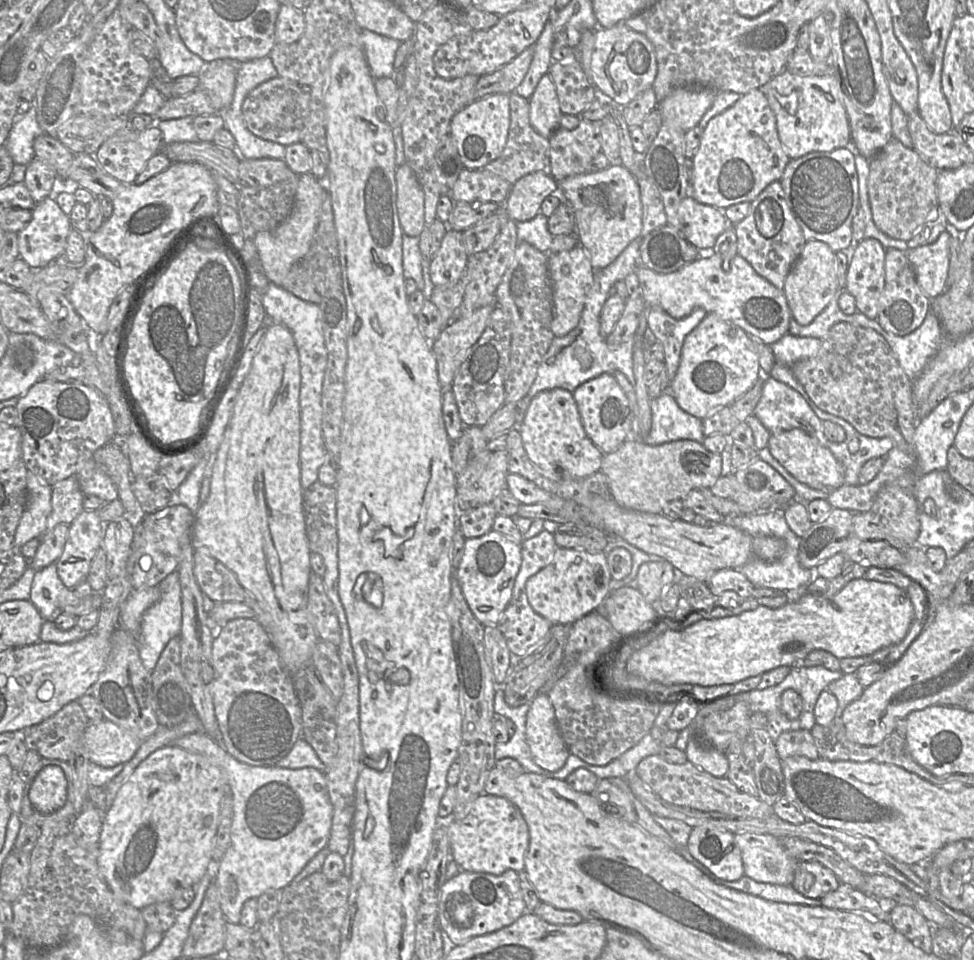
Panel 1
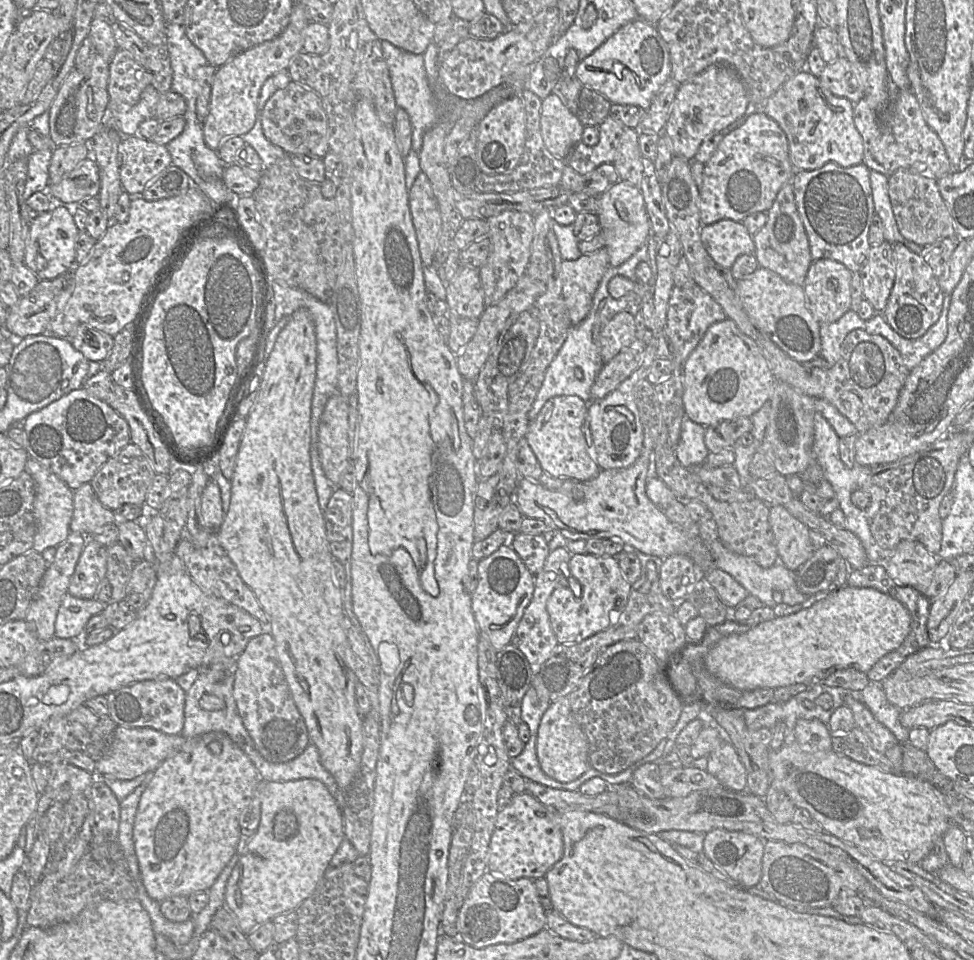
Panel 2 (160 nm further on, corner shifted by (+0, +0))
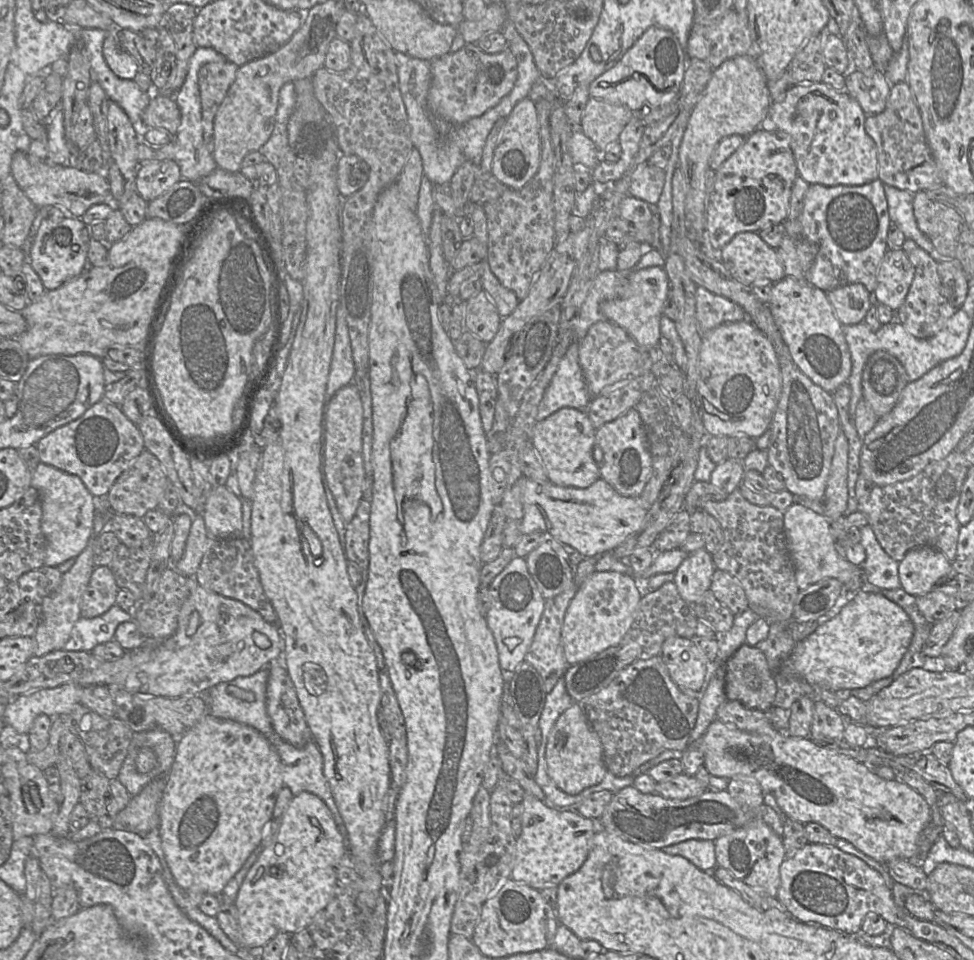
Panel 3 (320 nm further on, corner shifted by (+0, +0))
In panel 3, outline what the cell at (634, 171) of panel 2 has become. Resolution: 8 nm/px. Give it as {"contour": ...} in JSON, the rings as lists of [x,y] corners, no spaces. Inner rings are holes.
{"contour":[[[643,163],[634,165],[629,175],[629,194],[655,207],[664,188],[665,172]]]}

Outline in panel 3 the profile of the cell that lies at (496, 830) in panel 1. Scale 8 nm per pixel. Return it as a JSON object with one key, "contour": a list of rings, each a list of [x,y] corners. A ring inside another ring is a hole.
{"contour":[[[528,794],[521,806],[521,833],[515,841],[511,878],[538,891],[557,888],[587,859],[593,838],[600,829],[599,823],[582,817],[574,809],[557,809]]]}

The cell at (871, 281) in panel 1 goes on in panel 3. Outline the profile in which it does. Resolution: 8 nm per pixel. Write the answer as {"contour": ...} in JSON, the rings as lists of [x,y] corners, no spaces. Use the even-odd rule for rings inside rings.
{"contour":[[[888,249],[877,272],[877,286],[873,295],[878,303],[896,311],[903,304],[915,269],[902,249]]]}

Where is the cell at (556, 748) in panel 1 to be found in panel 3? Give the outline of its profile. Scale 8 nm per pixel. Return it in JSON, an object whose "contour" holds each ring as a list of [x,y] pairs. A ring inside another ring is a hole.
{"contour":[[[574,702],[556,720],[548,735],[545,758],[549,777],[561,791],[569,795],[577,795],[597,785],[605,777],[607,768],[602,743],[579,703]]]}

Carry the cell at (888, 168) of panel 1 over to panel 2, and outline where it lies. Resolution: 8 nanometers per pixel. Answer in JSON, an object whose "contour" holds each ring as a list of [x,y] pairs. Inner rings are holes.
{"contour":[[[899,169],[888,176],[888,193],[898,230],[906,240],[920,246],[929,246],[944,238],[958,238],[936,179]]]}

